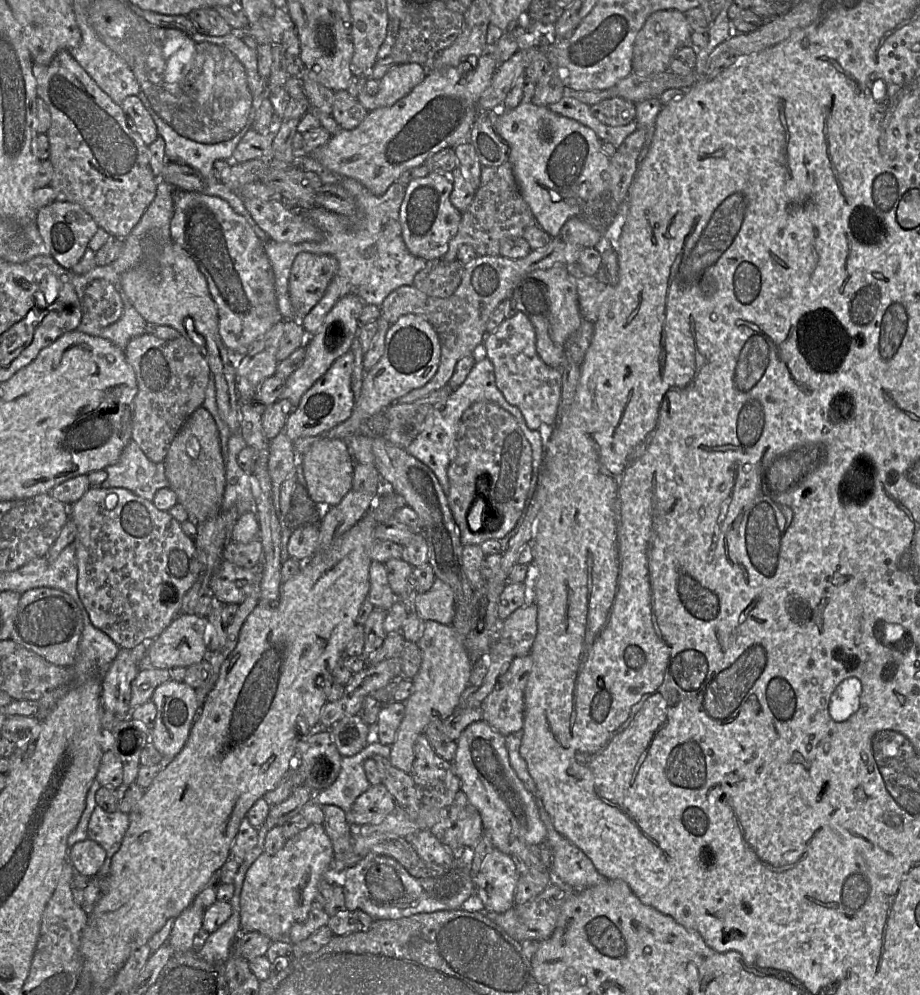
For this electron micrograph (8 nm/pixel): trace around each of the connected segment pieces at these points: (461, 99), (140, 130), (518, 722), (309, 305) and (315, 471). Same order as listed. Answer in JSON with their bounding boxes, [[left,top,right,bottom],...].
[[310,47,499,195],[121,95,158,146],[481,654,532,737],[288,252,338,321],[301,438,355,508]]

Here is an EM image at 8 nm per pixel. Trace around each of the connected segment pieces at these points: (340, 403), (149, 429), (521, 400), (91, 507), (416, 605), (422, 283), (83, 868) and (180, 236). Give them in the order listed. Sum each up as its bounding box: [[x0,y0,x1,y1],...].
[[284,350,355,441],[124,332,211,462],[483,312,561,432],[68,487,199,649],[411,578,455,625],[413,259,465,298],[68,838,106,878],[171,189,283,356]]

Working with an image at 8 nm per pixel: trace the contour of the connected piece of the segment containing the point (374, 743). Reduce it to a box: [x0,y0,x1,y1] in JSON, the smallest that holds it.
[311,738,390,814]

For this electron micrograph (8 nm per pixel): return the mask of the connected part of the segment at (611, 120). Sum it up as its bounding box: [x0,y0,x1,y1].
[590,97,636,126]

